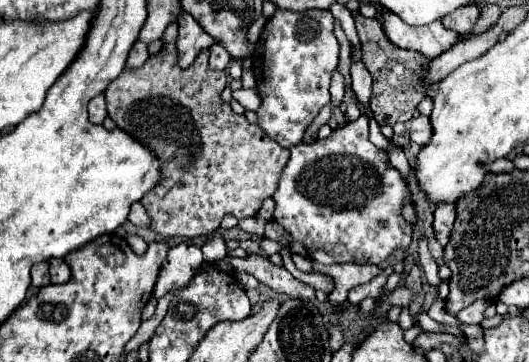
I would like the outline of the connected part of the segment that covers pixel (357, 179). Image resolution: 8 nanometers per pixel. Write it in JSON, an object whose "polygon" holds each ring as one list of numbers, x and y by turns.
{"polygon":[[361,115,357,121,335,129,327,139,315,143,299,143,289,149,289,161,281,171,279,185,273,193,273,219,291,233,293,239,305,243,309,255,325,265,331,263,371,263,379,265,395,249,405,249,411,243,411,225,401,215,405,197,411,197,409,187,395,167,391,167,387,153,369,141,369,121]]}

